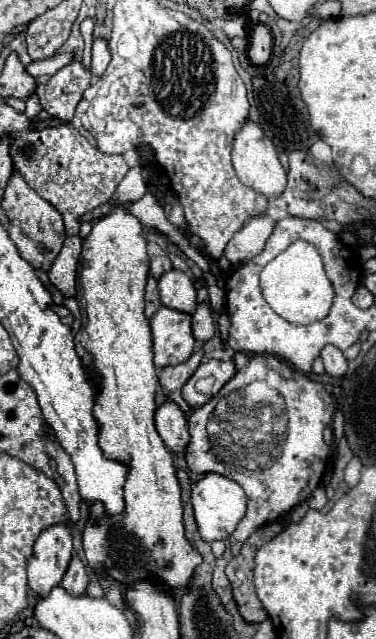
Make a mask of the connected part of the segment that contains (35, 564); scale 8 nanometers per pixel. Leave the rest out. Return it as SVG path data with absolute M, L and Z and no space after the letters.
M55 524L43 530L35 542L33 554L27 560L29 586L37 596L47 596L55 588L73 556L71 530L63 524Z

